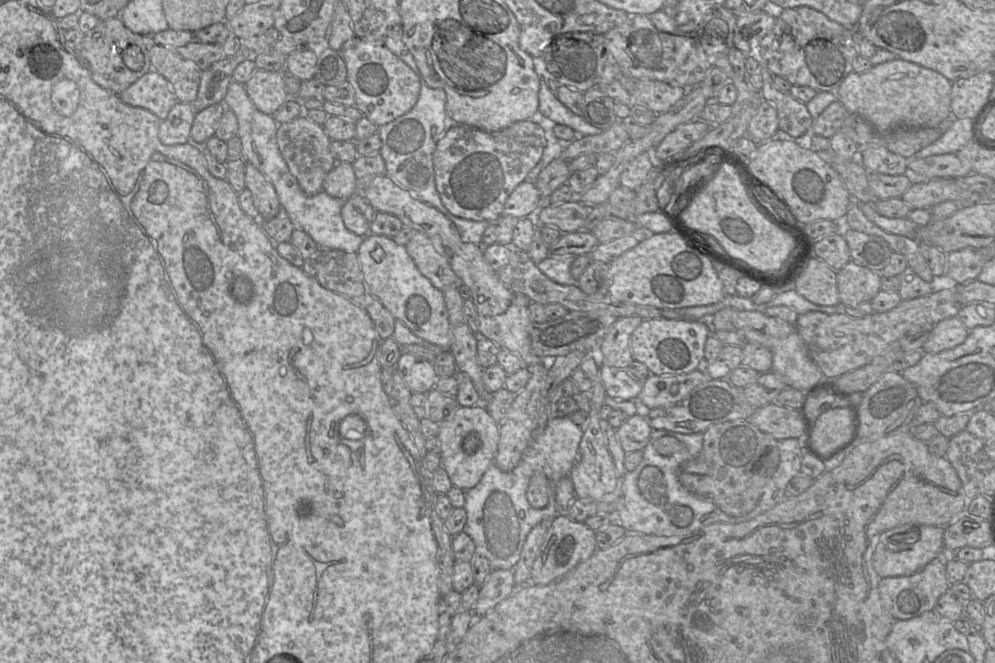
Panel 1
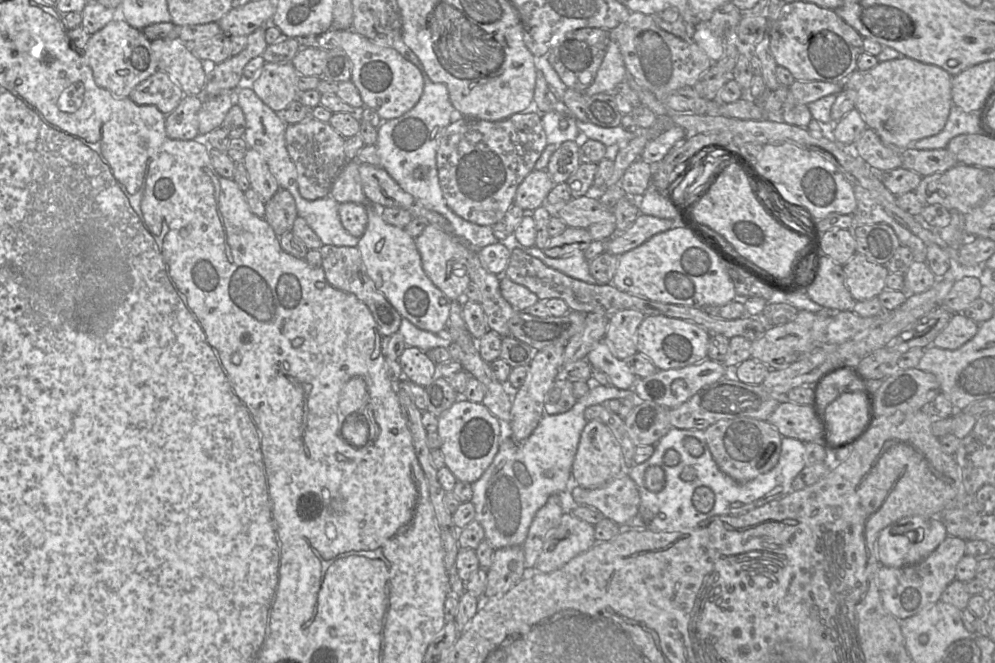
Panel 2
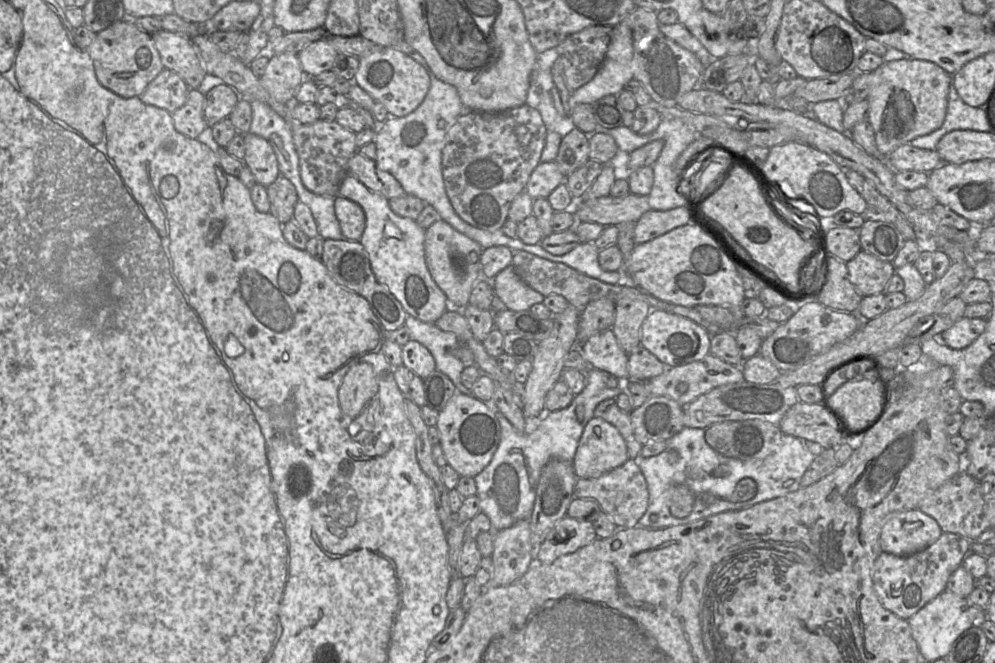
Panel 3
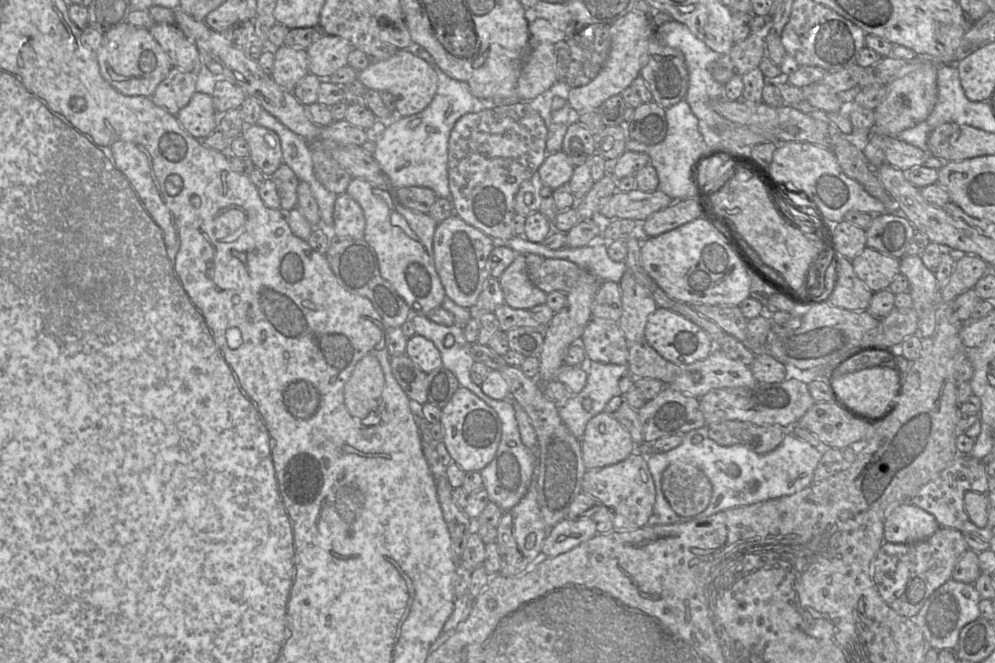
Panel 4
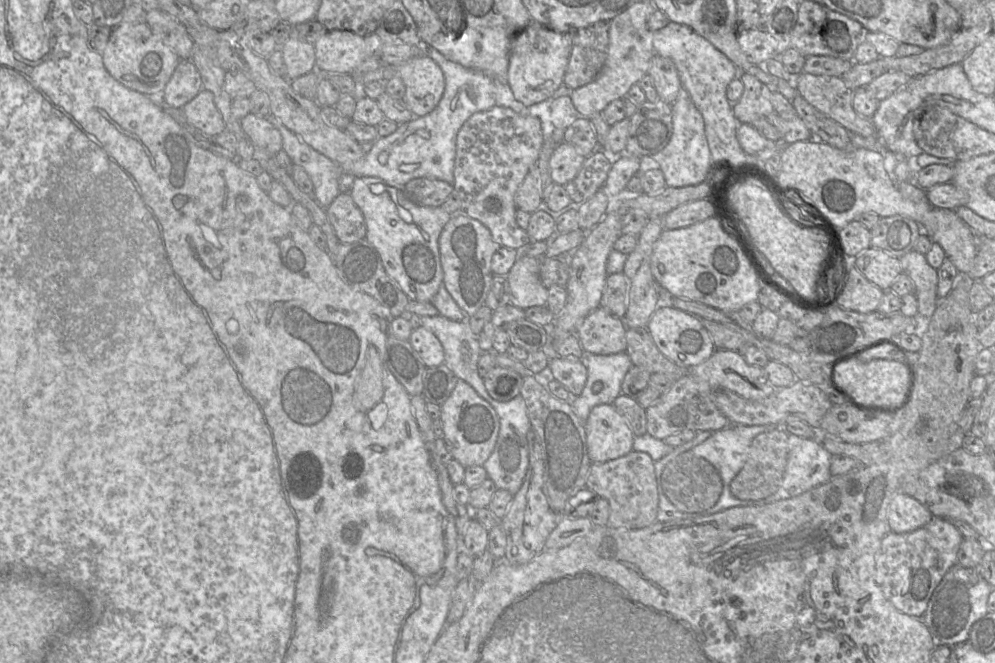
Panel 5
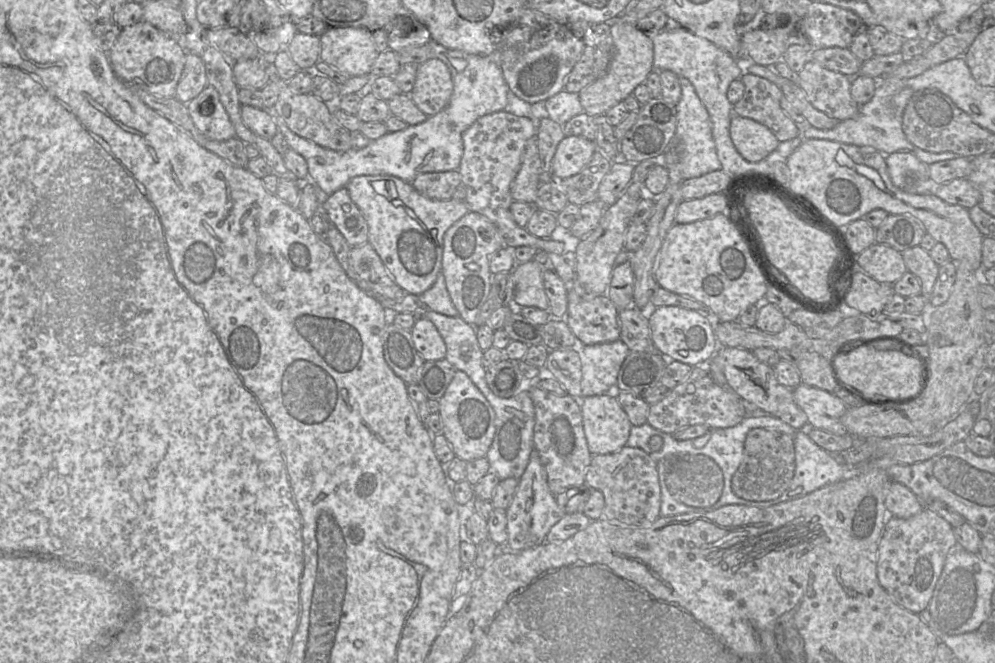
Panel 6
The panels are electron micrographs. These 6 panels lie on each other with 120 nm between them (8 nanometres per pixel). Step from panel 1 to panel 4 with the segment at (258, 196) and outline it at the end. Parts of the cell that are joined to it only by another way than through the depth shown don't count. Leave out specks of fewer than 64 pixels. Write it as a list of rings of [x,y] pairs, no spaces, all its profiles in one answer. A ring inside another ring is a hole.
[[[258,124],[246,125],[241,136],[249,145],[249,158],[255,168],[266,177],[271,177],[283,163],[279,136],[273,130]]]

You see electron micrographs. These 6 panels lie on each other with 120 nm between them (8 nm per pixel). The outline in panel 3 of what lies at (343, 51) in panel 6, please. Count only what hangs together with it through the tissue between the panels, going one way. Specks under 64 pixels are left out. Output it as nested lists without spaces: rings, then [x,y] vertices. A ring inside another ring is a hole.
[[[318,40],[305,47],[298,57],[306,77],[314,77],[331,70],[338,54],[326,40]]]

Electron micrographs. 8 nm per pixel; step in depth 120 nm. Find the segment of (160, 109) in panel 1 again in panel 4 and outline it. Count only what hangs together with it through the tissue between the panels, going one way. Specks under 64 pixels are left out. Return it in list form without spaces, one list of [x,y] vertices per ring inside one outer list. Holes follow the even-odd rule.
[[[172,67],[150,99],[172,115],[184,108],[196,92],[197,75]]]

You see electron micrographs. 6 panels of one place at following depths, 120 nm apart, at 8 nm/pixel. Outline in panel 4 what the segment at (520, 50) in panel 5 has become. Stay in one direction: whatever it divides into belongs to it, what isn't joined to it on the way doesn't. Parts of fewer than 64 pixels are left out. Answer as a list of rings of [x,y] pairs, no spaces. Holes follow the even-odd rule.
[[[543,42],[531,49],[517,82],[517,96],[521,101],[531,101],[558,81],[556,48]]]

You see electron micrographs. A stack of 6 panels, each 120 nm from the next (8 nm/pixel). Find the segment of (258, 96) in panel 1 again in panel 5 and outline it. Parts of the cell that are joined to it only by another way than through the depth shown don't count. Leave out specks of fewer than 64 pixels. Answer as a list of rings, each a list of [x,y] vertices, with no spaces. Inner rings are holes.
[[[291,37],[282,47],[284,63],[287,68],[286,78],[290,81],[316,69],[314,44]]]

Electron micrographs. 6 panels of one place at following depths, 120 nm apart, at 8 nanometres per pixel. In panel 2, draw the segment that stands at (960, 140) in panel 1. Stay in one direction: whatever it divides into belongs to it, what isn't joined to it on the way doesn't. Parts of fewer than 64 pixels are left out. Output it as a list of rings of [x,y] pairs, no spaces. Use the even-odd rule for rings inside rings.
[[[952,103],[950,114],[943,130],[930,137],[910,143],[910,148],[932,150],[946,148],[949,141],[961,134],[977,134],[979,127],[976,111],[965,112]]]

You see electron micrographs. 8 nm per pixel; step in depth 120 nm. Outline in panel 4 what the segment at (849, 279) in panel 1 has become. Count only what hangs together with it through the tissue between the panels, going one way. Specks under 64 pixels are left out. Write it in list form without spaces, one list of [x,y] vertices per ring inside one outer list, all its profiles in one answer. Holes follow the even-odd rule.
[[[866,246],[851,263],[857,277],[869,290],[876,293],[888,289],[900,273],[899,260]]]

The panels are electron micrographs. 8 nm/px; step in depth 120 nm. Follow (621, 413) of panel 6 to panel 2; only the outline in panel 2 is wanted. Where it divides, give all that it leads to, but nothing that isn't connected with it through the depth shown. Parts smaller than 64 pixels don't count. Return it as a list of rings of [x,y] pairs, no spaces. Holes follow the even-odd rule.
[[[597,420],[588,421],[581,433],[572,465],[572,485],[593,489],[624,473],[621,447],[610,429]]]

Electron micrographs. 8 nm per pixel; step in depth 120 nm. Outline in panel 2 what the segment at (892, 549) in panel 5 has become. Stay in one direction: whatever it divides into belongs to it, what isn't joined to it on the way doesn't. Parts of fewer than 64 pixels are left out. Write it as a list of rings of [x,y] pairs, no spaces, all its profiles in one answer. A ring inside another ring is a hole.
[[[959,537],[946,539],[921,562],[901,568],[881,566],[878,570],[878,589],[884,607],[896,619],[907,619],[930,604],[941,601],[944,590],[956,579],[956,568],[966,555],[966,540]]]

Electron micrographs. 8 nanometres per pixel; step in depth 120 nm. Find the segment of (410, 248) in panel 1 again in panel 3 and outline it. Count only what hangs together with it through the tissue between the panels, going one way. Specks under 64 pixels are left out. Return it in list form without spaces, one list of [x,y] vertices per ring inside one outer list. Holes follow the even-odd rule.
[[[442,219],[425,230],[425,260],[428,270],[439,288],[445,293],[450,305],[462,309],[469,304],[473,286],[482,276],[482,246],[455,230]]]

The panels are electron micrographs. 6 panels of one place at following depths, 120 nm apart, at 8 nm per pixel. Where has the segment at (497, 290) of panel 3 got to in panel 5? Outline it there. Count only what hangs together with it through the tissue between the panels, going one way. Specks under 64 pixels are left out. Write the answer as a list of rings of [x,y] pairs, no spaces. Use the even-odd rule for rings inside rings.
[[[519,256],[506,275],[510,286],[510,304],[521,309],[546,306],[548,288],[540,279],[540,259]]]

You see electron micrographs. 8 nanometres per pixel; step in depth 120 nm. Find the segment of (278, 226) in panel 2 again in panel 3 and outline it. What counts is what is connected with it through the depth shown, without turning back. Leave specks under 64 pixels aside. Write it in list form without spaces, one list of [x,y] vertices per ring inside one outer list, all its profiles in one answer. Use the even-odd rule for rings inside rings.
[[[282,174],[270,184],[267,194],[270,202],[270,213],[284,225],[293,220],[298,195],[294,185]]]

